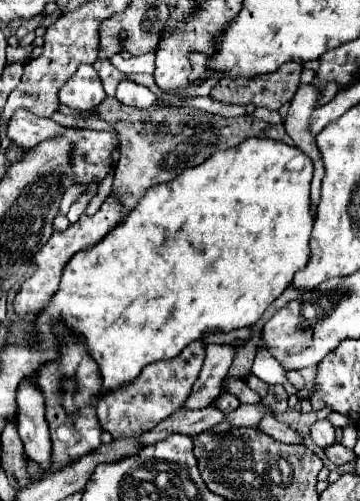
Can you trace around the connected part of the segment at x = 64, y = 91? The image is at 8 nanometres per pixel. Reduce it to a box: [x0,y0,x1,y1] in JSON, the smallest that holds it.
[59,65,105,111]

